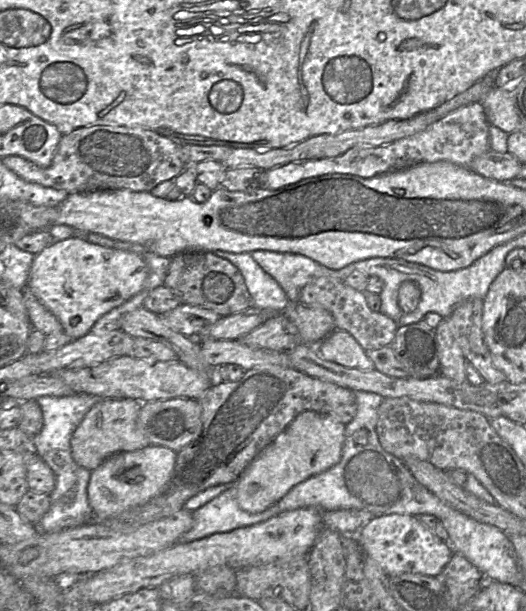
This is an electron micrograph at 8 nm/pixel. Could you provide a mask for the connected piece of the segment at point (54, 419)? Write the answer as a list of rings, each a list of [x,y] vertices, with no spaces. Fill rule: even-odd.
[[[84,393],[69,396],[45,396],[36,399],[43,415],[41,431],[31,439],[29,446],[53,471],[55,488],[49,494],[50,508],[43,516],[37,529],[45,533],[62,531],[92,522],[92,510],[88,501],[87,488],[91,471],[79,466],[71,454],[71,436],[85,414],[102,398]]]

